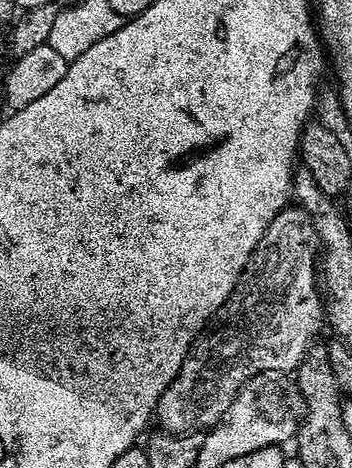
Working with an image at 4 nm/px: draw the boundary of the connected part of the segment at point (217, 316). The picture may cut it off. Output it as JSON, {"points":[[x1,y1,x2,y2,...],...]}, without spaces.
{"points":[[287,207,268,223,260,243,254,248,250,261,244,267,230,297,210,318,205,329,195,337,176,379,158,401,156,421,167,433,202,433,209,431,236,399,250,377,257,373,289,374,297,370,302,357,310,348,314,337,324,329,324,298,316,276,316,258,320,246,314,233,314,222,304,210]]}

